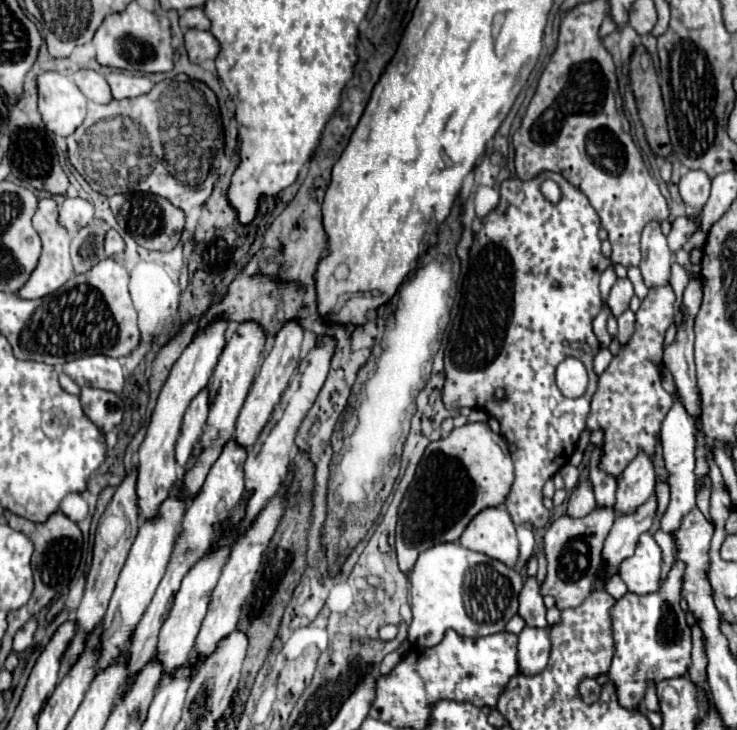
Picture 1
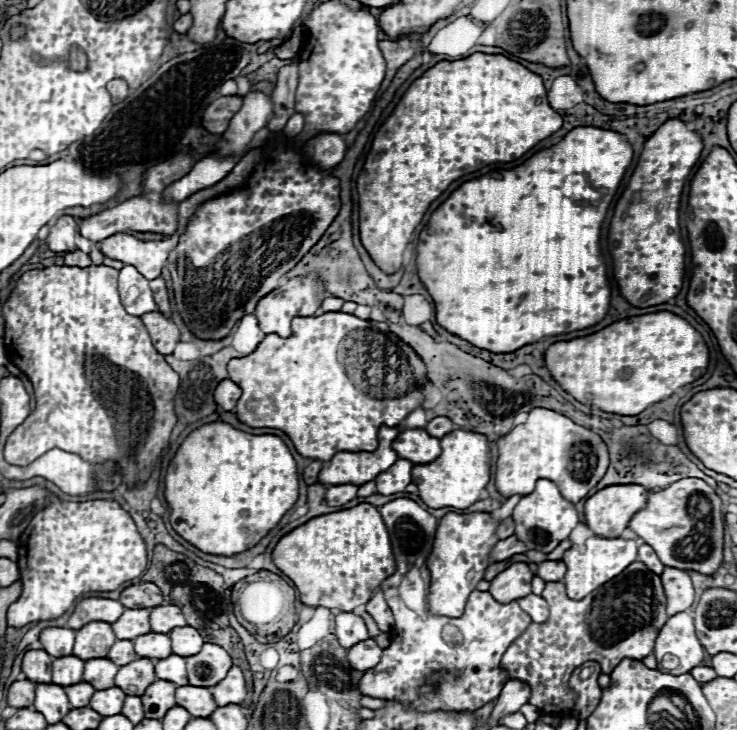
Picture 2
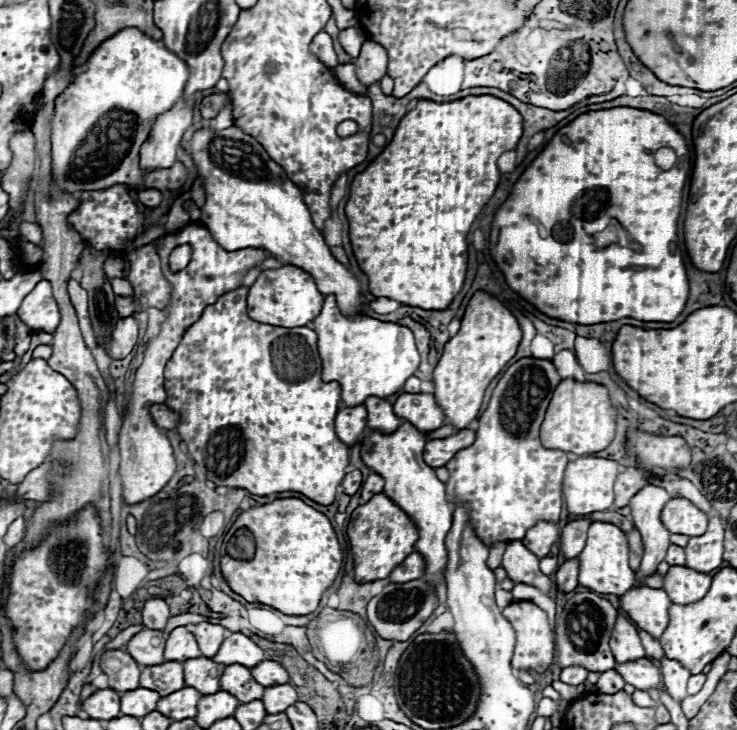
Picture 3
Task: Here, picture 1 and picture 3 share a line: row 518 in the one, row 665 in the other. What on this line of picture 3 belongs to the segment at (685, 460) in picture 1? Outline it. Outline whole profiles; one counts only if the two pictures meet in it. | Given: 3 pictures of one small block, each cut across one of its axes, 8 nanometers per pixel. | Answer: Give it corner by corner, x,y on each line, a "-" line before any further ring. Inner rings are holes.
662,656
660,664
662,664
662,676
664,676
664,688
666,688
666,692
676,702
682,702
688,696
686,694
686,682
690,678
690,672
680,662
668,660
666,656

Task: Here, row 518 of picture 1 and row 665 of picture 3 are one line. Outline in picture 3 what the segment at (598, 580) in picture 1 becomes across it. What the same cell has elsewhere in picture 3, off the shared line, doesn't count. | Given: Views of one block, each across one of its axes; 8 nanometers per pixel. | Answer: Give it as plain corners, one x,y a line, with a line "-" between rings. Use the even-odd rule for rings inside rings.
648,658
616,664
616,672
626,680
626,684
632,684
636,690
662,686
660,670

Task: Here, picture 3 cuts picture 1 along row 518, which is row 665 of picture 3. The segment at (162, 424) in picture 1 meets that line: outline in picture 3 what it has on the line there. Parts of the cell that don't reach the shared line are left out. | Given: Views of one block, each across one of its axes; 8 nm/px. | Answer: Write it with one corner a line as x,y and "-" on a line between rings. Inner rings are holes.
144,628
134,634
128,642
128,654
142,666
148,664
162,664
164,662
164,634
160,630

